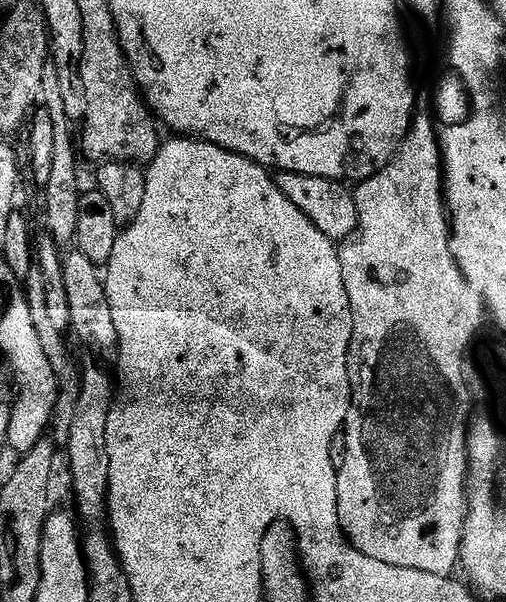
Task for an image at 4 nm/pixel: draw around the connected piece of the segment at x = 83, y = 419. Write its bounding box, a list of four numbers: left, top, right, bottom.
[66,365,114,521]

